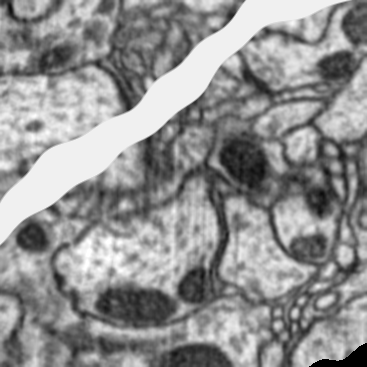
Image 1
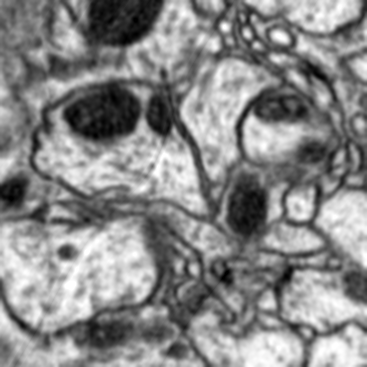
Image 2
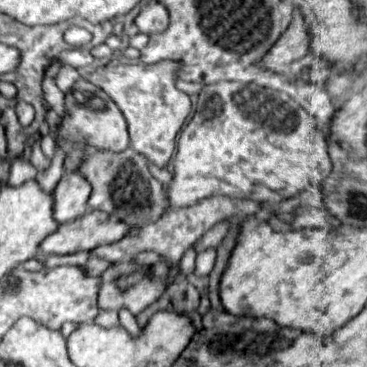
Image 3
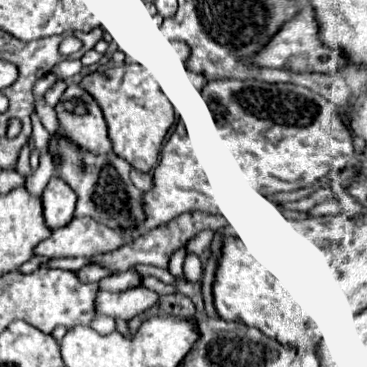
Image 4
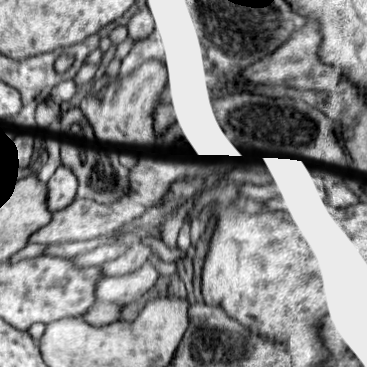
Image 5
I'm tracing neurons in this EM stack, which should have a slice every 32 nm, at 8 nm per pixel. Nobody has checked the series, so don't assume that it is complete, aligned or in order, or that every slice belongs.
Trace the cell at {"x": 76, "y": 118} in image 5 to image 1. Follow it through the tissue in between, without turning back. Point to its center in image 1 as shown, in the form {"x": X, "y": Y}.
{"x": 305, "y": 221}

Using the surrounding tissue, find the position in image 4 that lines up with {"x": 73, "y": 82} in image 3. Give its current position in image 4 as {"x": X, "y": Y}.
{"x": 62, "y": 92}

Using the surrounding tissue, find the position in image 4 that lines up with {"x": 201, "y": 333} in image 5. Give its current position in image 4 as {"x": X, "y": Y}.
{"x": 219, "y": 343}

